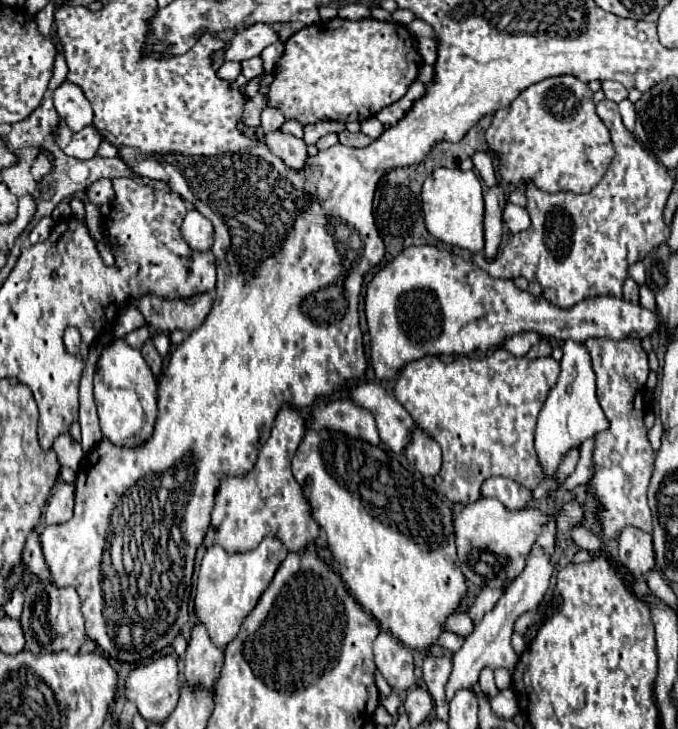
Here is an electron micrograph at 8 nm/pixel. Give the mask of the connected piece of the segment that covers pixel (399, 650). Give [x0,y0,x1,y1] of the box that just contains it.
[373,631,415,691]

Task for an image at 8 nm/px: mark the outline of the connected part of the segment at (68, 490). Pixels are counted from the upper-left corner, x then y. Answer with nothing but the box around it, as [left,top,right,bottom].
[45,485,75,525]

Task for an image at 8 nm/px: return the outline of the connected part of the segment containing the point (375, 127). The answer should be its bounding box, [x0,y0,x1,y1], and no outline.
[361,117,383,139]

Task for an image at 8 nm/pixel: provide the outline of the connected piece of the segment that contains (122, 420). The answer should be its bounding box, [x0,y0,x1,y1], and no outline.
[95,339,157,447]

